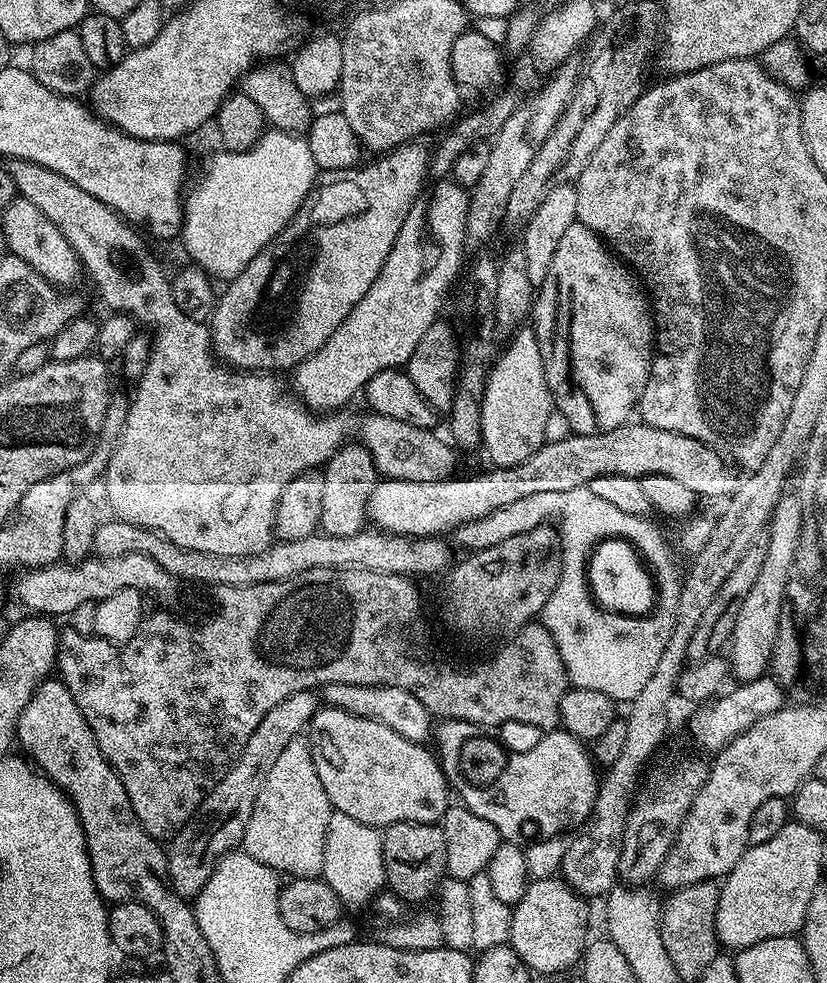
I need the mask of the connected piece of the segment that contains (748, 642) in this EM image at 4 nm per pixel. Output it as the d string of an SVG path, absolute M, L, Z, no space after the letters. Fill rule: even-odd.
M785 490L774 506L772 518L767 526L769 545L766 558L763 559L763 565L759 568L759 575L755 579L754 586L747 592L742 606L739 607L738 618L734 624L730 639L731 675L740 682L757 680L759 676L769 671L772 662L772 647L774 638L778 638L778 622L782 614L784 595L788 589L788 583L794 578L795 551L799 548L800 537L805 529L800 506L801 497L796 492L795 494L791 490Z

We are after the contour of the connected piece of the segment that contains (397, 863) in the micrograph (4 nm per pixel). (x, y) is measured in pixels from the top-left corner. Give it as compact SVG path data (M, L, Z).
M398 822L383 829L382 835L382 858L387 887L404 902L431 901L441 880L446 876L446 838L443 827L440 824L422 822Z

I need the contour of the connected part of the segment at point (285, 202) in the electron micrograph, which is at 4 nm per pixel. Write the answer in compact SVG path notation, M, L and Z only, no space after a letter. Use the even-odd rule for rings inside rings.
M268 130L249 152L216 150L205 162L200 181L193 188L191 185L183 197L182 241L185 250L192 255L191 263L203 268L217 281L233 280L291 222L317 180L318 169L311 157L310 146L300 134Z

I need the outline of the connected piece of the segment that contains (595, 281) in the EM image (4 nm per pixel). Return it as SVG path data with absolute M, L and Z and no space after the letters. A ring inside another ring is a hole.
M579 222L571 224L558 241L558 250L554 250L552 275L566 289L567 303L568 300L572 303L572 317L566 320L572 377L590 401L594 418L598 418L599 431L614 430L633 419L646 390L648 376L652 373L654 317L650 301L629 265L601 240L597 232Z

